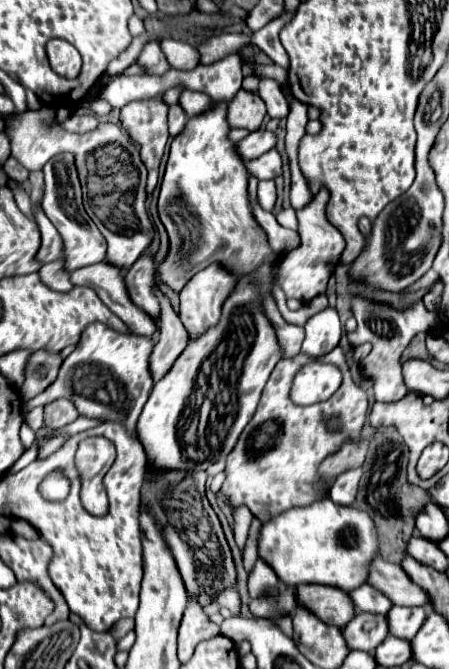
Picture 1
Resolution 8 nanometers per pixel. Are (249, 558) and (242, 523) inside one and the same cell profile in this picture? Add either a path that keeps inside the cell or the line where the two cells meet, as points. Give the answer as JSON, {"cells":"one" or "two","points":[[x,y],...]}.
{"cells":"two","points":[[242,554],[244,551],[246,541],[248,539],[251,523],[255,518]]}

